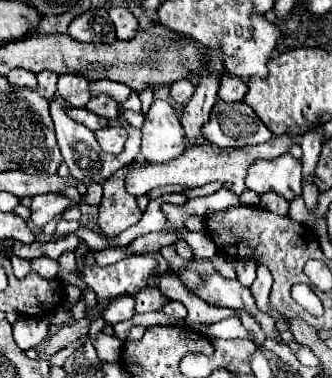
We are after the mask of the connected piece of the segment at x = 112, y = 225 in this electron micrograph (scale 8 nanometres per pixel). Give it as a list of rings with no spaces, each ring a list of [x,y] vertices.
[[[131,164],[113,172],[103,182],[103,198],[99,204],[99,230],[103,236],[113,238],[131,224],[137,224],[143,216],[137,198],[125,190],[125,174]]]

